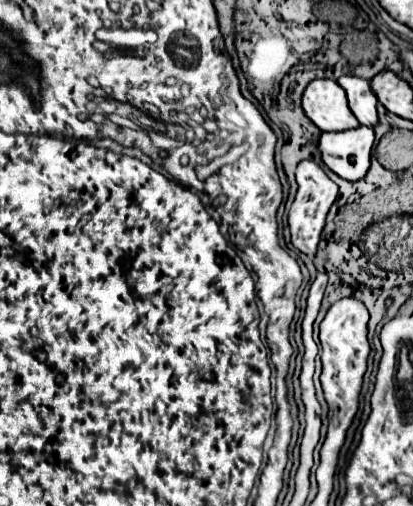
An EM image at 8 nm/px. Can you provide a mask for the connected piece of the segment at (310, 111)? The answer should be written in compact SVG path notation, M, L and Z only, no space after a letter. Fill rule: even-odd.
M315 79L303 93L303 109L321 131L357 129L357 117L349 111L343 87L333 79Z

